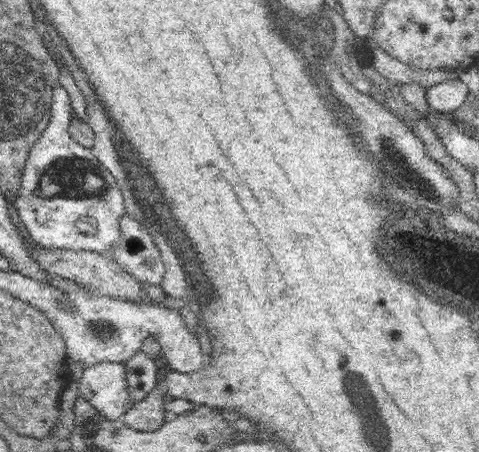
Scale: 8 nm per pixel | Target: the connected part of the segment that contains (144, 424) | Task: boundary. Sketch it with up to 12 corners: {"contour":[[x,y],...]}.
{"contour":[[156,386],[123,414],[125,423],[154,432],[169,417]]}

